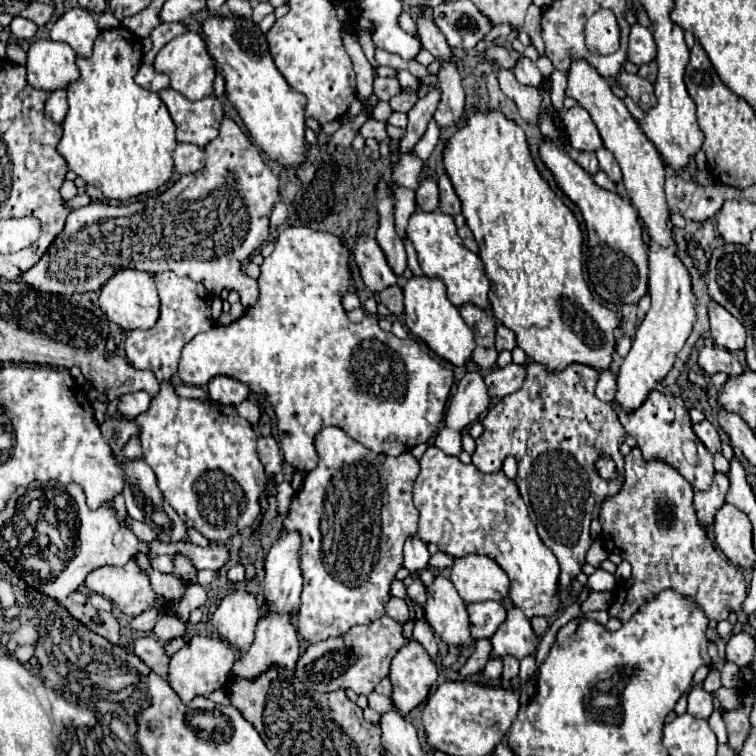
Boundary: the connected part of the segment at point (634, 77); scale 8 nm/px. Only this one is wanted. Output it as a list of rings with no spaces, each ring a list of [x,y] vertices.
[[[624,70],[618,74],[618,82],[624,88],[626,96],[634,100],[634,104],[638,104],[642,110],[652,108],[652,94],[654,94],[652,82],[648,82],[646,78],[640,78],[638,74],[628,74]]]

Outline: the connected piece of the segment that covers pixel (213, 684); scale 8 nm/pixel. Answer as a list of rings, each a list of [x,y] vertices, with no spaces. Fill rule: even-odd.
[[[192,636],[178,652],[172,654],[168,664],[168,684],[182,698],[182,702],[188,704],[194,696],[204,696],[224,686],[224,680],[228,678],[228,672],[234,666],[234,662],[236,650],[222,638]]]

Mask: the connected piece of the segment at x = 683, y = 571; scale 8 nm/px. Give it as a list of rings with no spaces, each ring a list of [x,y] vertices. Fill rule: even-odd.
[[[634,446],[624,460],[624,486],[616,496],[606,498],[600,510],[602,535],[612,538],[612,544],[620,548],[622,558],[632,566],[632,576],[618,584],[614,592],[614,602],[608,610],[610,616],[628,622],[628,618],[660,590],[676,590],[678,594],[688,594],[688,598],[700,602],[708,620],[724,620],[732,610],[744,618],[744,576],[730,560],[716,552],[714,544],[700,528],[692,506],[690,482],[666,462],[644,460],[638,446]]]

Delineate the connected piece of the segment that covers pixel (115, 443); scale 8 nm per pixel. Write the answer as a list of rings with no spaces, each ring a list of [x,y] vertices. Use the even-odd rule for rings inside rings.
[[[122,416],[108,418],[104,424],[100,424],[100,430],[102,430],[106,442],[108,442],[114,450],[120,450],[120,448],[130,440],[130,436],[140,434],[140,430],[138,430],[138,426],[134,424],[134,420],[126,420],[126,418],[122,418]]]

